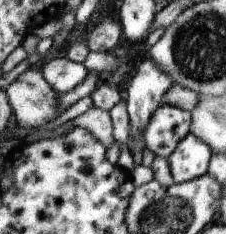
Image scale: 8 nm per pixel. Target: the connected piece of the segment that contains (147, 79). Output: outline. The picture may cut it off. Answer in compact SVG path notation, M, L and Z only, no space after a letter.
M151 59L139 65L139 71L126 86L125 107L130 120L130 137L127 145L135 167L143 162L144 132L152 114L162 103L162 96L173 86L172 80L153 64Z

